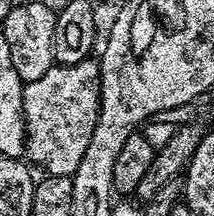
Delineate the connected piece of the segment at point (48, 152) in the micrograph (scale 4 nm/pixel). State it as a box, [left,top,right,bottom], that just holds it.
[21,60,103,176]

